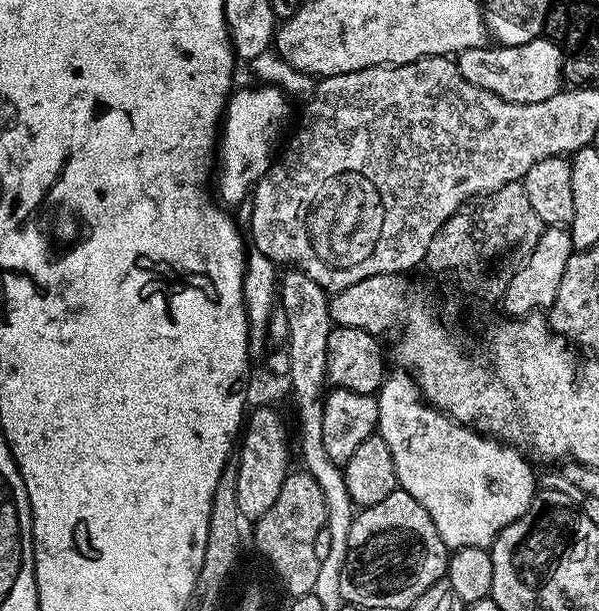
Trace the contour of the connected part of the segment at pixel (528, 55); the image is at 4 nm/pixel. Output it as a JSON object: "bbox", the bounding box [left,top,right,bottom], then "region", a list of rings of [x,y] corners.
{"bbox":[455,36,564,104],"region":[[[543,36],[530,40],[530,44],[502,46],[489,44],[464,50],[455,59],[455,64],[470,84],[478,88],[486,88],[486,92],[494,92],[502,96],[502,100],[510,100],[518,104],[534,104],[542,100],[550,100],[562,89],[564,73],[564,56],[561,47]]]}

